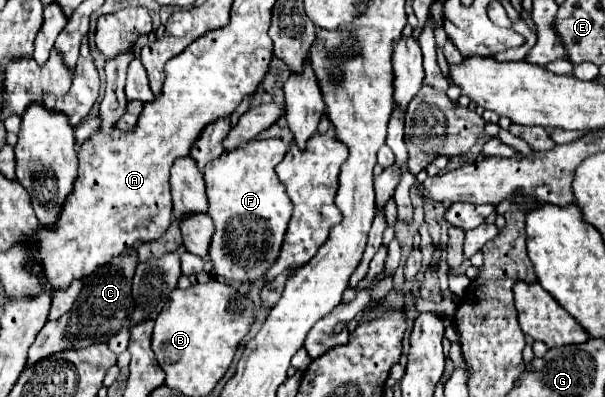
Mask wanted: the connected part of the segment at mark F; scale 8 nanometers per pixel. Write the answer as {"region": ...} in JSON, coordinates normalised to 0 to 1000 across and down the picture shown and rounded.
{"region":[[[441,348],[441,353],[415,353],[382,383],[369,383],[362,398],[349,403],[339,418],[339,458],[342,458],[342,494],[345,494],[345,529],[342,539],[355,559],[355,589],[349,599],[345,655],[352,660],[355,690],[369,695],[372,705],[395,705],[395,710],[421,710],[438,695],[438,685],[455,665],[461,650],[468,589],[474,579],[474,559],[481,549],[481,504],[474,499],[468,463],[455,438],[455,418],[468,403],[474,383],[474,363],[464,348]]]}

